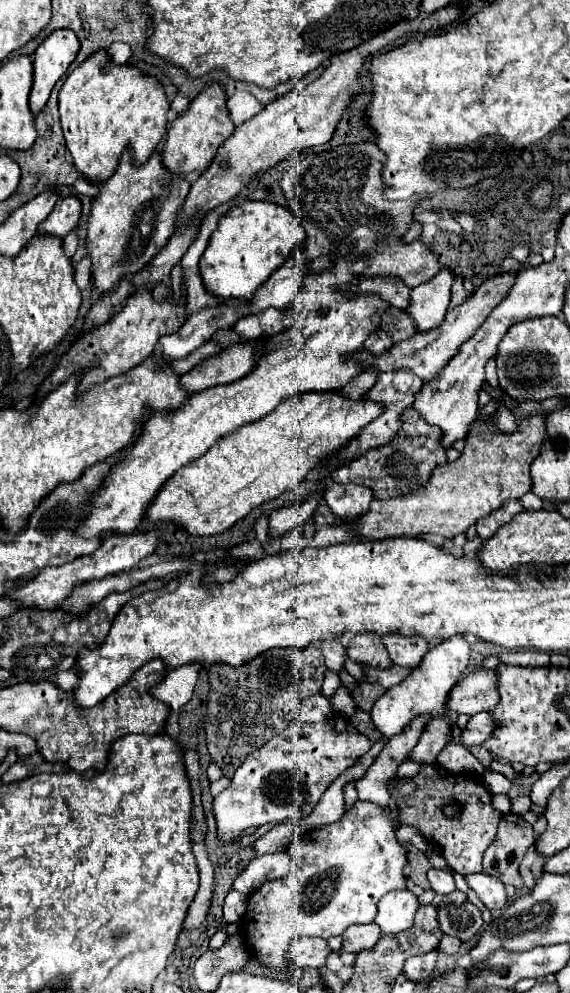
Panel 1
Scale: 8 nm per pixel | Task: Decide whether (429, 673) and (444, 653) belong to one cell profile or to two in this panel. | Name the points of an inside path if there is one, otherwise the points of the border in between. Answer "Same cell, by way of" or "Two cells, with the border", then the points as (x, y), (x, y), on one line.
Same cell, by way of (437, 665)

